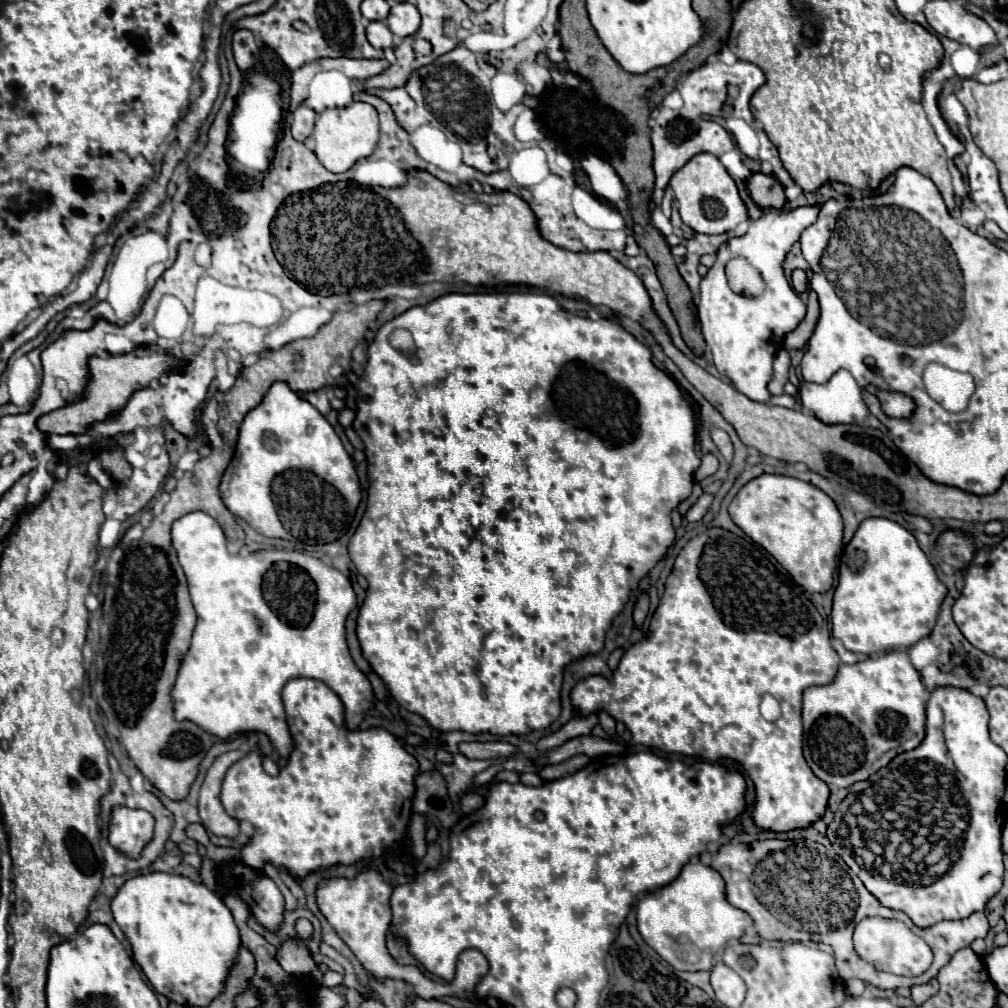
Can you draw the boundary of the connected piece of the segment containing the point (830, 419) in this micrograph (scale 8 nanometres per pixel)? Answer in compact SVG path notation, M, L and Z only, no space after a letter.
M838 370L828 382L824 384L800 384L800 400L802 406L808 408L820 422L824 424L862 424L866 416L870 414L864 400L862 400L862 388L860 384L848 374L848 370Z

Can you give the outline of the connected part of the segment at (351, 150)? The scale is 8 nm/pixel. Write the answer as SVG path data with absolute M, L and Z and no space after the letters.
M354 102L348 108L324 110L316 118L312 138L316 142L314 154L318 156L320 164L334 174L346 172L360 158L366 158L374 152L376 142L378 142L378 114L370 104L364 104L364 102Z

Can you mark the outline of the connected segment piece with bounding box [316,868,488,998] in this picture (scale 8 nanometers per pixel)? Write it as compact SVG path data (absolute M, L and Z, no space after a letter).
M364 868L360 870L354 880L350 878L330 878L324 886L316 888L316 904L324 918L330 922L330 926L336 930L336 934L346 942L346 946L356 954L360 964L366 968L366 972L376 974L378 978L400 978L404 980L414 996L420 998L442 998L442 996L472 996L476 984L484 978L488 972L488 962L482 952L468 950L468 954L460 956L460 966L456 972L456 978L452 984L438 984L430 978L426 978L416 966L400 966L394 962L394 958L388 954L386 948L386 932L390 928L392 912L390 912L390 896L392 896L392 884L384 880L380 870L376 868Z

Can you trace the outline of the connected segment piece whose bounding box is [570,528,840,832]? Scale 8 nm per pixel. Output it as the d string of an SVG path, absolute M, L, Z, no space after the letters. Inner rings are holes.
M708 528L704 534L698 534L692 540L688 540L688 544L676 556L676 562L666 580L666 588L660 598L660 604L650 620L646 638L638 640L624 652L618 668L612 672L612 680L606 676L588 676L588 678L576 682L576 686L570 692L570 700L572 700L576 716L608 712L614 720L624 722L626 728L632 732L632 738L636 744L644 744L648 748L658 748L662 752L694 756L694 758L702 758L702 760L710 760L710 762L718 762L718 760L726 760L726 758L738 762L746 770L750 780L754 782L754 792L756 792L756 802L754 802L754 810L752 810L754 824L758 828L772 830L772 832L792 832L792 830L808 828L810 824L820 820L828 806L830 788L828 788L828 784L824 784L820 778L814 776L814 772L810 770L810 766L806 764L804 754L802 754L800 708L802 708L804 690L808 686L824 686L824 684L832 682L838 666L840 666L840 658L838 658L836 650L830 646L830 630L828 630L826 620L818 614L814 604L804 596L804 590L800 590L800 586L792 580L792 576L762 546L758 546L750 538L736 536L724 528ZM766 692L772 694L782 704L782 716L776 722L766 722L760 716L758 706Z

